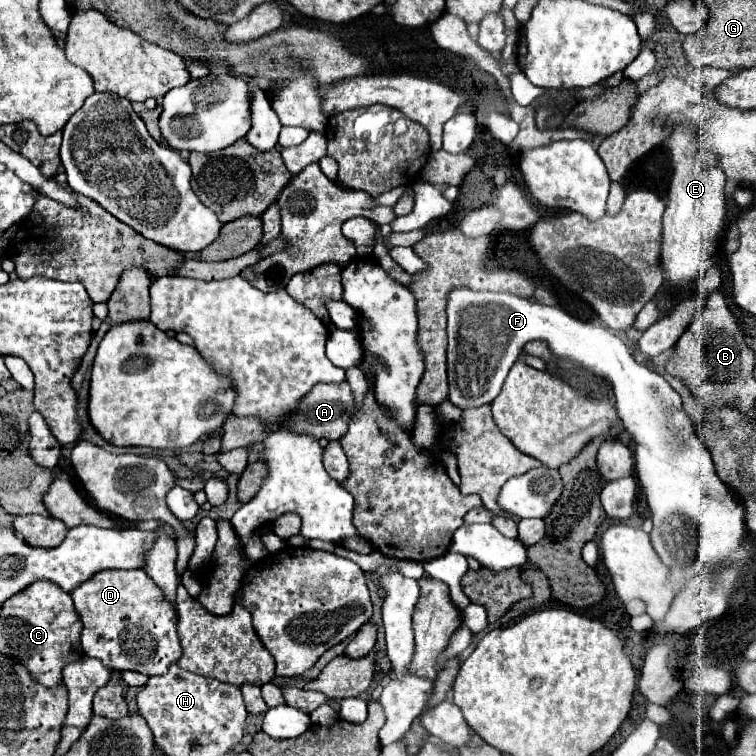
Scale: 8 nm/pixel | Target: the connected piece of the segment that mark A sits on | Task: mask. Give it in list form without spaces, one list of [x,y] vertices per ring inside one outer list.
[[[319,384],[301,400],[293,422],[297,432],[309,432],[317,440],[339,440],[347,432],[353,396],[349,384],[325,386]]]

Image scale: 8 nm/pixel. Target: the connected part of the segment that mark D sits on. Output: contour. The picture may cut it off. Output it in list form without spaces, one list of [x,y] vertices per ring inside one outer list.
[[[103,570],[71,592],[83,622],[81,646],[87,656],[99,658],[109,670],[135,670],[147,676],[165,672],[181,654],[175,622],[177,614],[161,600],[161,590],[137,570]]]

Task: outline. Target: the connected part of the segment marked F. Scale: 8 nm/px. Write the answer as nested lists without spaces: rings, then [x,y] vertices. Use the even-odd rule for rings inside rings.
[[[467,288],[453,290],[449,294],[447,304],[449,316],[449,348],[447,348],[447,376],[449,376],[449,400],[461,408],[477,408],[483,404],[491,404],[501,392],[503,380],[509,374],[509,368],[519,358],[523,346],[531,340],[547,342],[553,356],[559,360],[573,362],[595,376],[605,378],[615,392],[617,412],[625,426],[625,430],[633,436],[635,442],[635,472],[647,496],[647,504],[651,510],[653,530],[651,544],[659,558],[697,558],[703,568],[713,568],[723,562],[733,550],[737,550],[745,536],[745,512],[735,494],[717,478],[715,466],[709,450],[701,444],[697,436],[695,424],[681,408],[679,394],[647,366],[641,366],[629,346],[613,334],[609,328],[593,322],[581,322],[559,306],[545,306],[515,294],[507,292],[473,292]]]

